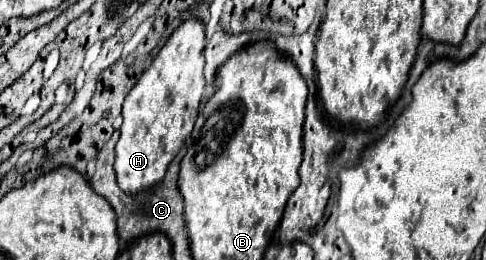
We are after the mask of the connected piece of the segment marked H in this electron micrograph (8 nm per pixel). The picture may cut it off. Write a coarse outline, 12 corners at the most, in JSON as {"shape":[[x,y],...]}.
{"shape":[[185,20],[123,102],[119,188],[159,184],[205,90],[205,24]]}

